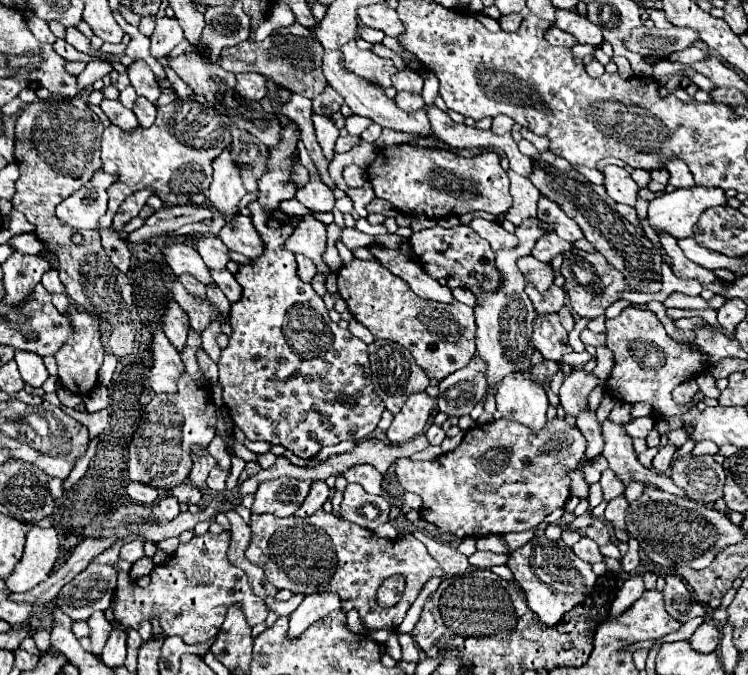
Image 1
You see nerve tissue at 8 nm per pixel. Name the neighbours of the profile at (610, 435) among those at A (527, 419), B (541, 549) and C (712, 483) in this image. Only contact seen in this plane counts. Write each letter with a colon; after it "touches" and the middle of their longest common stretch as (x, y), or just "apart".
A: apart
B: apart
C: touches (676, 484)

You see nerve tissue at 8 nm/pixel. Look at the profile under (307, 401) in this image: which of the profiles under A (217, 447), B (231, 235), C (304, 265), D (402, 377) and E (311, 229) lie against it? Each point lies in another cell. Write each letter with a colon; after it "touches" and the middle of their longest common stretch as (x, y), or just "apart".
A: apart
B: touches (260, 236)
C: touches (296, 272)
D: touches (371, 380)
E: touches (286, 239)

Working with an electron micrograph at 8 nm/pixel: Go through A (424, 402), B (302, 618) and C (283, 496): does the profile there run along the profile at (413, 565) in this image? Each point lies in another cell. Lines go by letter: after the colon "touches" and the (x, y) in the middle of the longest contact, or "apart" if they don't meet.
A: apart
B: touches (325, 591)
C: touches (274, 514)

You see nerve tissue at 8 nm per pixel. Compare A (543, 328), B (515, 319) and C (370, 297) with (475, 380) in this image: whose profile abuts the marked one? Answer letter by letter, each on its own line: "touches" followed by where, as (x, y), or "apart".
A: apart
B: touches (484, 374)
C: touches (458, 369)

